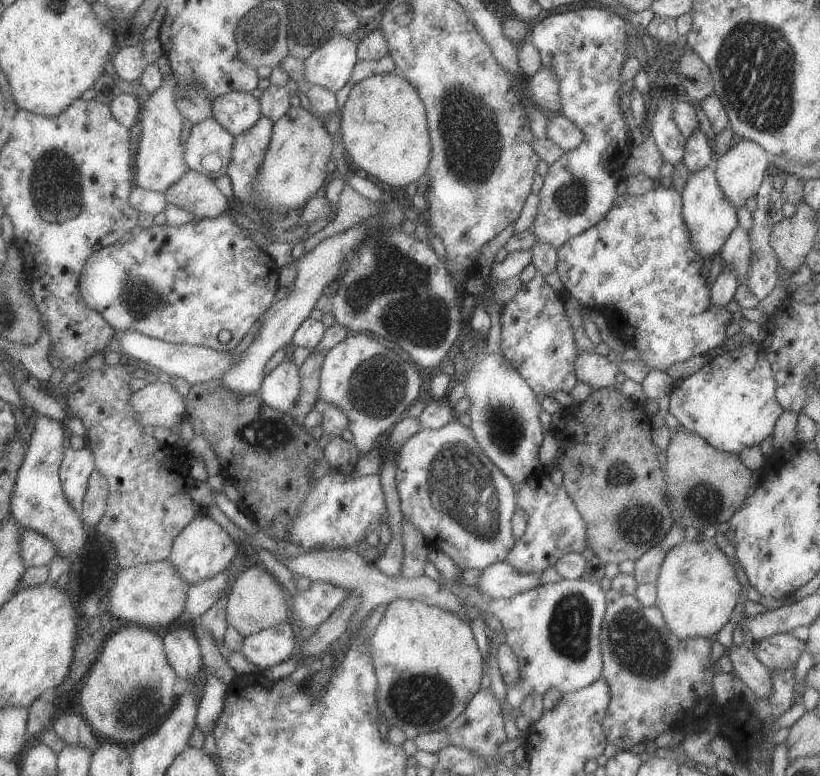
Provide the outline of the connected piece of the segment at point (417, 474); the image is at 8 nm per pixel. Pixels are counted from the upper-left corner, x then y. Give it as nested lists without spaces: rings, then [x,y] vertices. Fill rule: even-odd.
[[[455,418],[455,420],[447,423],[443,428],[423,429],[407,440],[403,448],[396,454],[396,458],[398,459],[398,475],[396,477],[404,518],[412,522],[426,536],[428,544],[433,549],[436,549],[437,552],[446,553],[459,566],[462,572],[485,570],[488,566],[508,560],[509,553],[512,551],[517,540],[514,516],[519,507],[517,504],[518,492],[515,492],[515,488],[513,488],[514,482],[489,458],[489,455],[479,444],[470,426],[465,426],[463,422],[459,422]]]

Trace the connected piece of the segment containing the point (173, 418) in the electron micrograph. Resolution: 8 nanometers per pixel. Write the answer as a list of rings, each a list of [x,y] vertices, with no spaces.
[[[163,377],[135,391],[131,400],[136,416],[149,428],[163,426],[169,429],[188,416],[185,397]]]

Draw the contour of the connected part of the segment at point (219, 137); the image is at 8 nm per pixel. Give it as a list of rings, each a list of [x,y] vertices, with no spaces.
[[[214,116],[192,126],[185,160],[190,169],[217,180],[228,171],[236,136]]]

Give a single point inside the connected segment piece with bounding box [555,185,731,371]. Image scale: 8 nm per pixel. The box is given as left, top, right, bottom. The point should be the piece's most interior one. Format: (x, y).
(636, 267)

